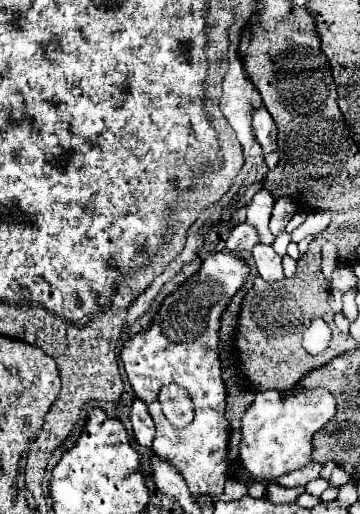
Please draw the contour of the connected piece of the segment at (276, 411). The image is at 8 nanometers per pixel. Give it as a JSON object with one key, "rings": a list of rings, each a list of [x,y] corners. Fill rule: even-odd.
{"rings":[[[325,389],[299,391],[297,395],[289,395],[289,391],[261,391],[255,395],[253,403],[241,417],[243,441],[241,441],[241,463],[247,471],[251,471],[259,479],[277,479],[289,471],[305,467],[311,461],[311,437],[323,425],[327,425],[335,415],[335,397]]]}

